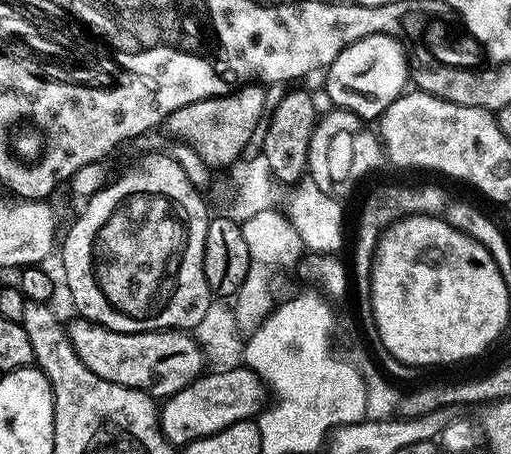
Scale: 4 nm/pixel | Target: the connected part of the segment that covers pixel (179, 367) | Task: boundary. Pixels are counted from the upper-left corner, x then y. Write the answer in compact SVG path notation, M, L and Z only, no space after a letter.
M90 323L86 328L79 328L79 336L71 340L72 345L75 346L75 351L81 357L81 361L90 369L93 373L97 373L97 377L105 377L105 381L113 381L117 385L125 385L126 387L132 387L138 391L146 391L148 395L152 397L170 397L176 395L181 389L185 389L190 383L196 382L204 374L205 368L203 368L203 355L205 359L205 351L201 346L198 339L194 334L188 333L183 329L172 329L170 331L138 331L137 333L121 333L120 331L110 331L104 327L98 327L95 323Z

